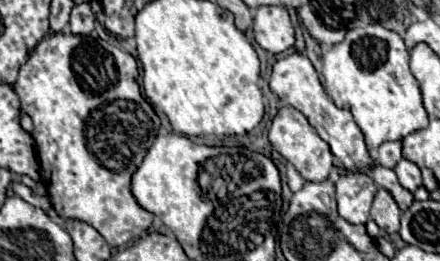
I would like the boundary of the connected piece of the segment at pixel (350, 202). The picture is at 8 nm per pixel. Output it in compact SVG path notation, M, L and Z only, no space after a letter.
M344 173L334 183L338 211L348 223L366 223L372 207L372 195L376 195L376 183L364 173Z

